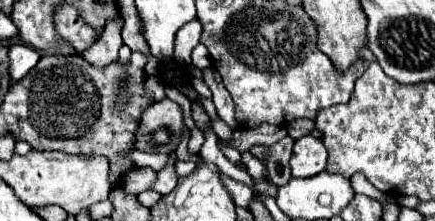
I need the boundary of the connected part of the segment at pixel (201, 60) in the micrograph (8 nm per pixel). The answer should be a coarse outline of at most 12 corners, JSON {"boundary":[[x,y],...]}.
{"boundary":[[199,43],[191,53],[192,63],[198,69],[212,65],[208,50]]}

